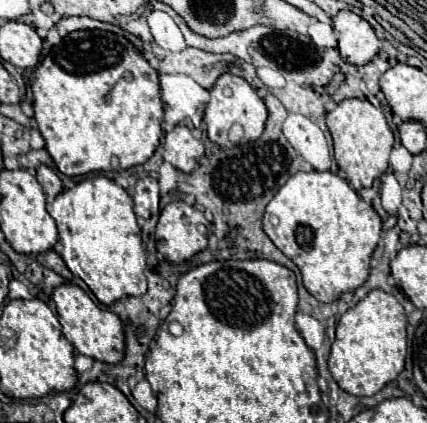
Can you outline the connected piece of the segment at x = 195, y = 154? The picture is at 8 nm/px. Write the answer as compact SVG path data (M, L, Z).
M178 124L172 132L165 134L164 160L176 166L180 172L192 172L198 166L200 156L205 155L203 141L196 138L186 126Z

